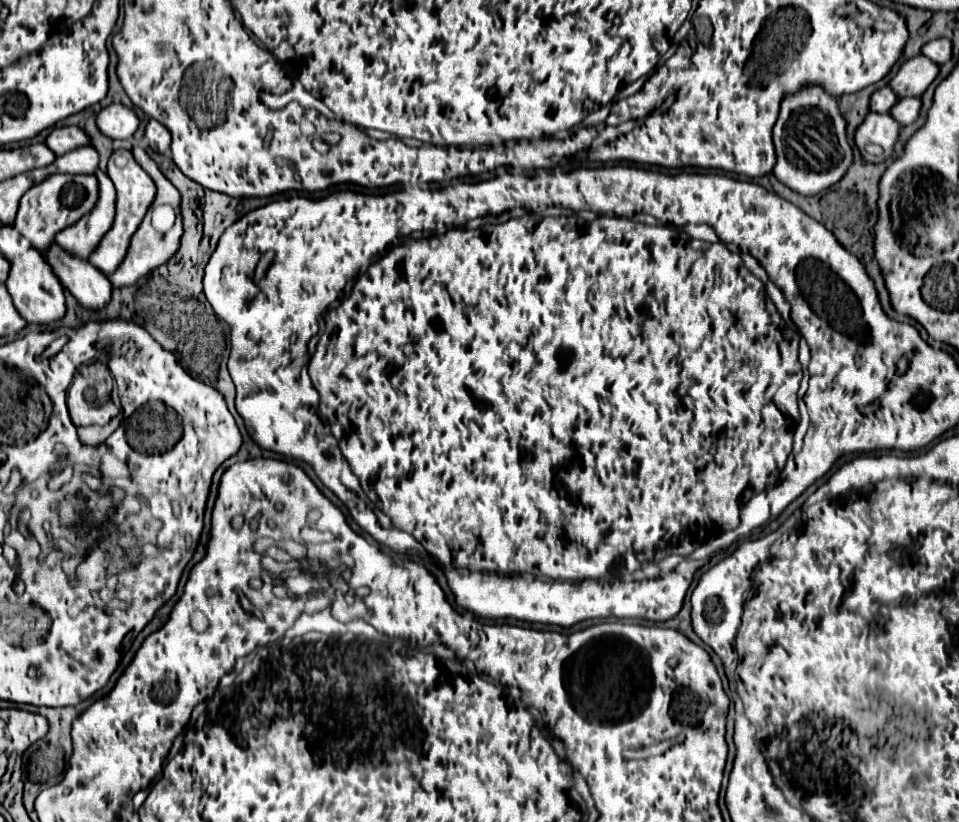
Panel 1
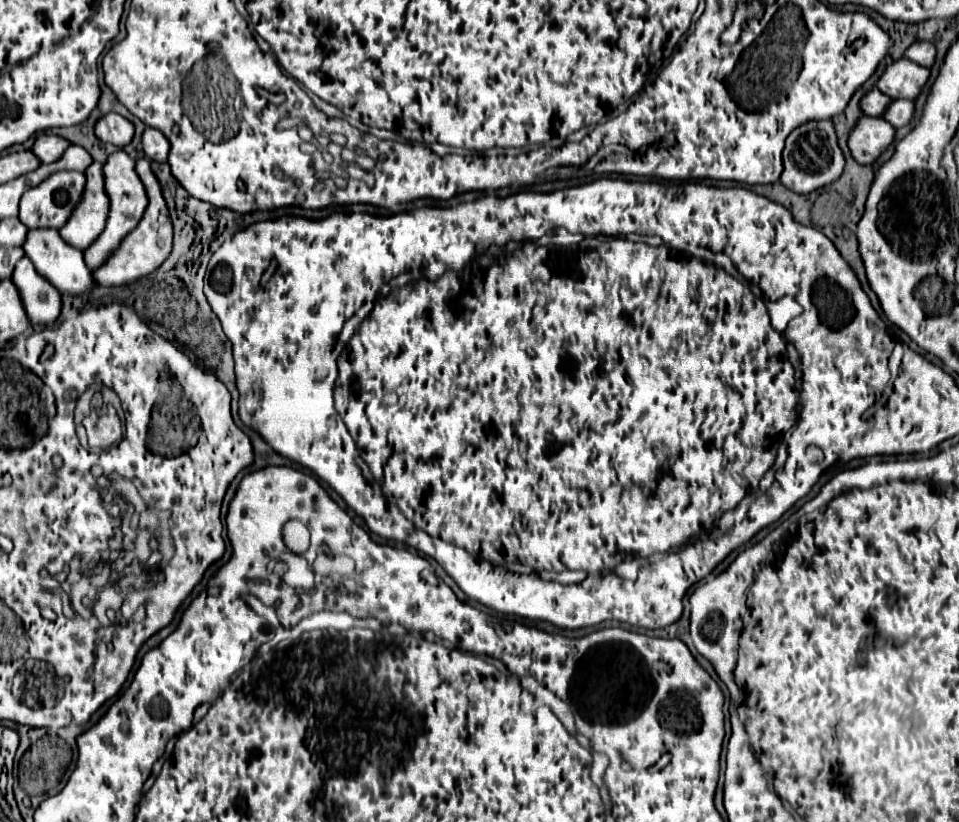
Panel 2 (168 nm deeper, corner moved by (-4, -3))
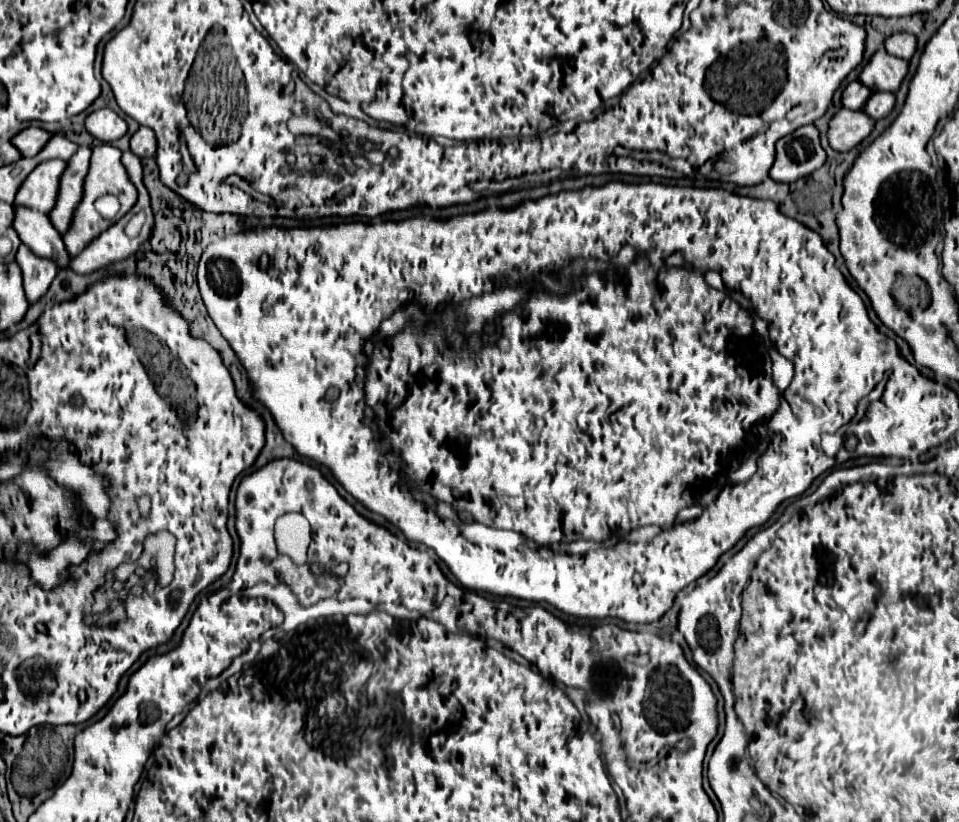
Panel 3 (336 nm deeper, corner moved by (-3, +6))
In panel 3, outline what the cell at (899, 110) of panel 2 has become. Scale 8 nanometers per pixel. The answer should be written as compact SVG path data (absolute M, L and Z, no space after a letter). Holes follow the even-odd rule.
M871 92L867 104L863 106L863 112L867 112L867 116L871 116L873 120L879 120L891 112L893 104L895 96L891 92Z

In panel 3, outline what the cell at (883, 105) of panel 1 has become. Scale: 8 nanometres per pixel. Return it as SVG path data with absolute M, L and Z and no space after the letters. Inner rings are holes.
M849 82L843 90L843 96L841 96L841 104L849 110L861 110L863 104L867 102L867 96L871 94L871 90L867 90L863 84L859 82Z

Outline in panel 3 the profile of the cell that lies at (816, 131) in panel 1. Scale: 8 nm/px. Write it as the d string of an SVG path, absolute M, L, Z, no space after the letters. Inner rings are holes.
M813 124L801 126L777 142L775 164L769 176L779 182L795 182L823 166L823 162L825 150L821 148L817 128Z

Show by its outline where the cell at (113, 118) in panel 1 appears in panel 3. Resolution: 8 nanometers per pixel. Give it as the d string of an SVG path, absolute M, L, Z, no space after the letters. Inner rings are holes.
M103 108L103 110L95 110L85 118L85 128L87 132L101 140L101 142L115 142L119 140L125 132L127 132L127 124L123 118L119 118L113 110Z

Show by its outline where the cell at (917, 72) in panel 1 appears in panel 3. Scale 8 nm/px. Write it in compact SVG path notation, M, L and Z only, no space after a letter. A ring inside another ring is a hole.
M877 50L859 74L859 82L873 92L895 92L907 76L907 62Z

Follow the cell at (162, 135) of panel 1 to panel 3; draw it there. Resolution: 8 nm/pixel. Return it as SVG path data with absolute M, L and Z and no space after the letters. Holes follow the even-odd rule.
M141 126L141 128L131 136L129 148L131 148L131 152L133 152L135 156L139 156L139 158L155 156L157 142L155 142L155 134L153 134L153 130Z

